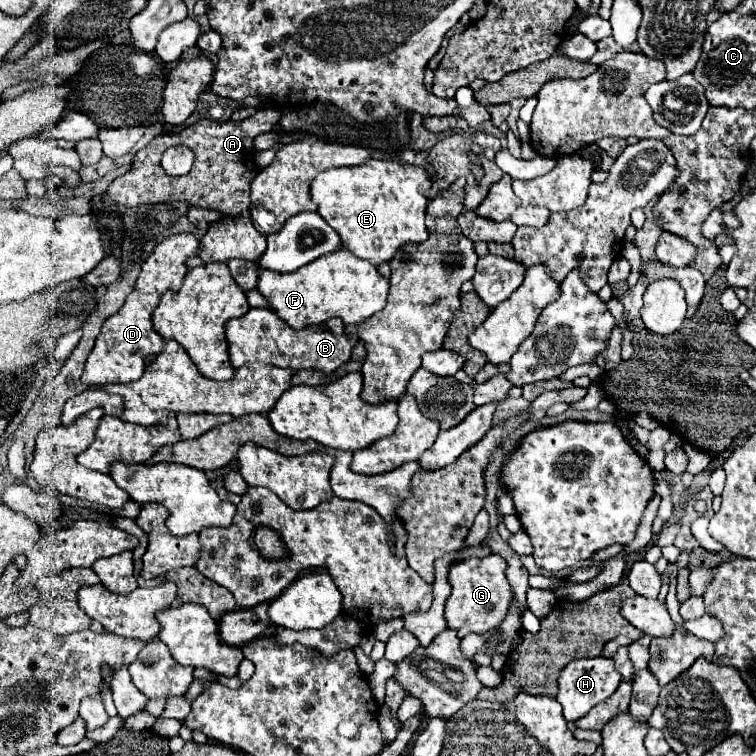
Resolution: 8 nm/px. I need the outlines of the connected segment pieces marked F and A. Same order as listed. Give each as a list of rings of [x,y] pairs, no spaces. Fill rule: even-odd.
[[[347,249],[323,255],[293,273],[273,273],[259,267],[257,291],[269,301],[269,307],[293,329],[319,325],[339,317],[343,323],[363,323],[387,303],[389,281],[361,257],[353,257]]]
[[[259,109],[253,117],[243,121],[213,121],[201,119],[181,133],[163,133],[151,139],[151,143],[137,151],[129,171],[117,177],[109,195],[113,201],[127,207],[141,207],[145,203],[173,203],[187,201],[201,209],[215,209],[225,215],[241,215],[249,209],[249,187],[257,175],[257,165],[253,163],[255,149],[253,139],[261,133],[273,129],[279,121],[279,111],[275,109]],[[173,145],[187,145],[195,153],[193,169],[183,177],[171,177],[161,167],[161,155],[165,149]]]

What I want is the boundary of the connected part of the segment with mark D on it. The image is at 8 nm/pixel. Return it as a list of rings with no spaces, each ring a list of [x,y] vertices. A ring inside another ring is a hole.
[[[191,233],[171,235],[153,249],[153,253],[143,263],[143,269],[137,277],[133,293],[125,299],[125,305],[121,307],[121,311],[105,319],[101,333],[97,335],[95,347],[85,361],[85,371],[81,379],[85,385],[99,387],[109,383],[129,383],[129,381],[137,381],[143,375],[145,359],[157,357],[165,345],[161,335],[153,329],[151,315],[155,307],[159,305],[159,299],[163,297],[163,293],[177,291],[181,287],[181,281],[185,279],[185,273],[187,273],[185,261],[197,255],[197,251],[199,251],[199,239]]]

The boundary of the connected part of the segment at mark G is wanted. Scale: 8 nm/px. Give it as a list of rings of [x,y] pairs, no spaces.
[[[495,553],[483,559],[469,557],[451,565],[449,583],[453,591],[445,605],[445,619],[449,629],[457,631],[459,637],[465,637],[469,633],[487,633],[501,625],[513,601],[513,591],[505,577],[505,569],[507,561]]]

